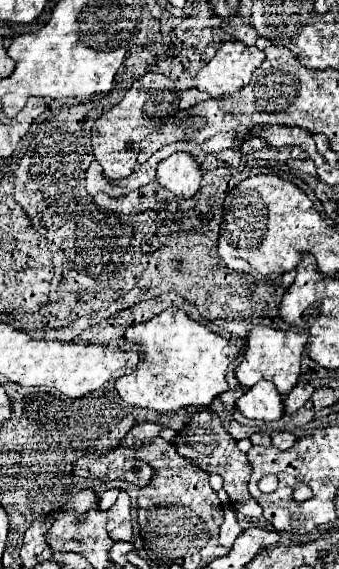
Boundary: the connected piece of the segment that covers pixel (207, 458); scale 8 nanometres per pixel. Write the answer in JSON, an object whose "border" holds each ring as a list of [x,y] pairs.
{"border":[[[209,409],[195,413],[191,417],[191,421],[177,433],[177,445],[175,447],[179,453],[183,453],[183,457],[199,461],[201,469],[205,469],[207,473],[219,473],[223,477],[223,481],[225,481],[223,489],[229,493],[231,505],[239,515],[245,515],[249,519],[261,517],[261,513],[263,513],[261,505],[247,491],[247,483],[249,483],[249,475],[251,475],[251,463],[249,463],[247,455],[237,449],[235,439],[223,429],[223,423],[217,417],[217,413],[213,413]]]}

